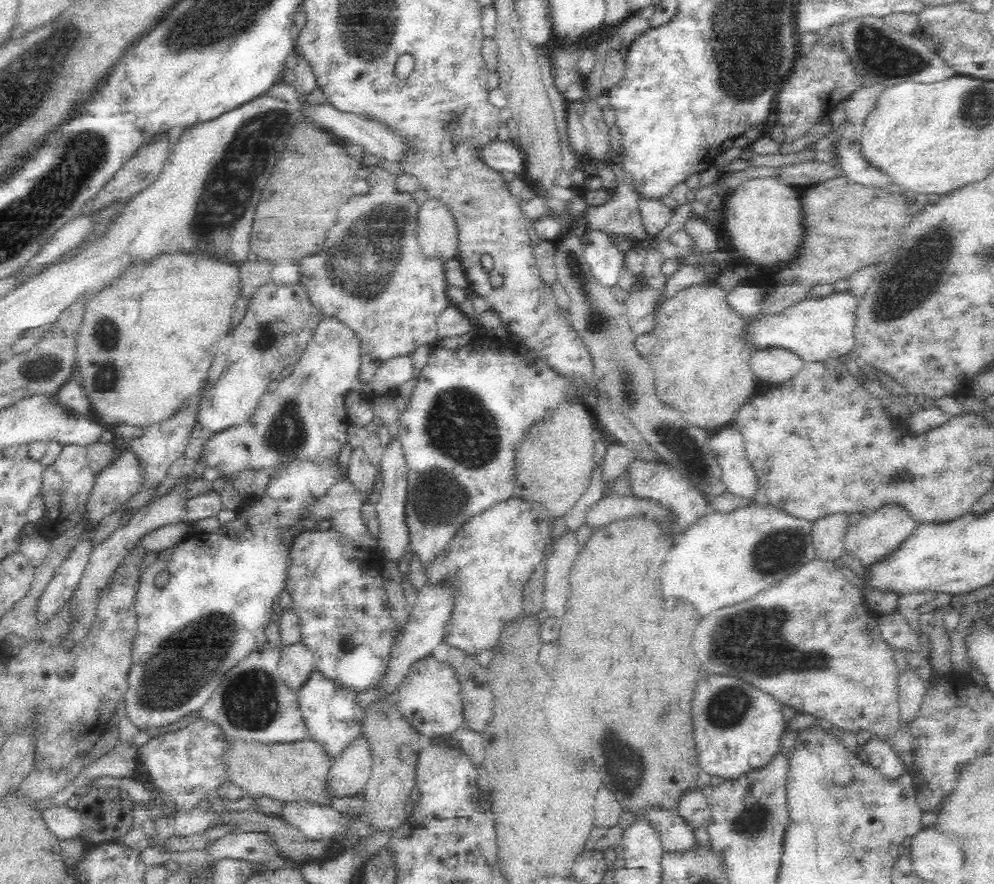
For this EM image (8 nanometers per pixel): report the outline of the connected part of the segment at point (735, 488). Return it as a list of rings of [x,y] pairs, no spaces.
[[[722,427],[722,430],[712,433],[710,444],[720,461],[720,467],[724,469],[727,492],[753,498],[756,492],[756,478],[748,464],[748,458],[744,456],[740,434],[734,428]]]

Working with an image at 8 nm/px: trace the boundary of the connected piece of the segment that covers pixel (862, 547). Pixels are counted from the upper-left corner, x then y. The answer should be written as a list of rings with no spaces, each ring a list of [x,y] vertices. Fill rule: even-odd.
[[[888,505],[871,515],[863,516],[858,523],[849,525],[844,537],[845,554],[858,558],[862,566],[872,568],[880,560],[892,554],[916,530],[917,523],[900,507]]]

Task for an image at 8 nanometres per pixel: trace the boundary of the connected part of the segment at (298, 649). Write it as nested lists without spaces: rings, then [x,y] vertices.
[[[301,642],[283,647],[279,660],[279,675],[288,689],[297,692],[314,672],[312,653]]]

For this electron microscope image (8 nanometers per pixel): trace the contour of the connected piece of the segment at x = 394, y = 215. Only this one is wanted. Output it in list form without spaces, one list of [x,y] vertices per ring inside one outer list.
[[[372,164],[368,167],[368,174],[366,178],[370,183],[370,190],[364,194],[364,196],[352,196],[340,210],[338,210],[338,218],[336,218],[336,224],[330,228],[328,232],[328,238],[326,238],[326,246],[320,250],[320,254],[312,254],[308,258],[304,258],[302,262],[298,262],[300,269],[300,282],[299,286],[304,290],[310,305],[316,309],[316,312],[321,317],[332,317],[342,322],[347,328],[353,330],[356,339],[359,341],[361,350],[362,368],[360,375],[362,379],[370,378],[374,375],[382,364],[388,360],[400,356],[412,356],[417,348],[420,346],[437,346],[441,340],[438,329],[438,319],[446,307],[452,304],[452,300],[444,293],[446,282],[444,280],[444,265],[443,262],[438,259],[430,259],[424,257],[418,249],[418,243],[416,243],[416,237],[414,230],[416,230],[416,210],[418,210],[419,204],[414,202],[414,199],[410,197],[408,193],[398,192],[392,185],[395,175],[389,173],[382,166],[376,166]]]

